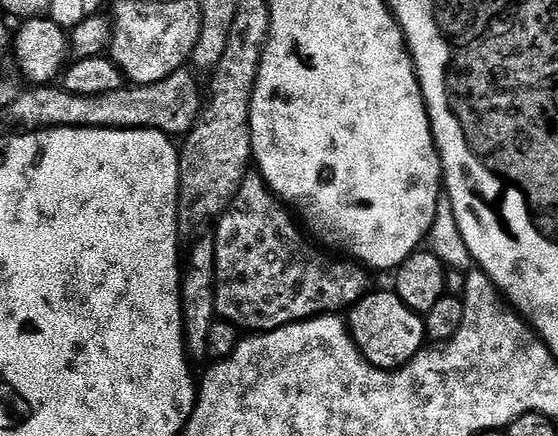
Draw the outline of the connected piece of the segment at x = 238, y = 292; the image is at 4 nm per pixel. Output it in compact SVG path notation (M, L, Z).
M258 173L245 175L232 204L220 214L214 224L216 241L216 313L244 333L273 331L303 319L318 315L340 313L369 294L369 268L355 262L339 263L331 259L319 246L311 247L304 240L305 232L296 228L293 212L276 198L267 181Z

